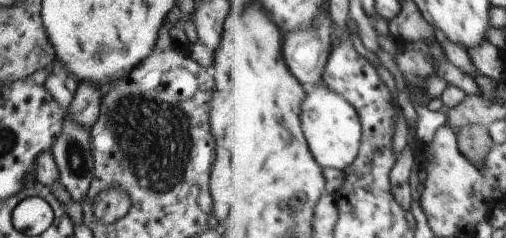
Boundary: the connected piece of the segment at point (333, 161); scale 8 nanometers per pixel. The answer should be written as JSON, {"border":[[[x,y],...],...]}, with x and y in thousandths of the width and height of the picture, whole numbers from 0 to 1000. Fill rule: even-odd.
{"border":[[[642,345],[615,370],[599,437],[599,504],[613,622],[638,706],[684,718],[702,693],[717,630],[717,521],[708,454],[682,399],[662,382]]]}

